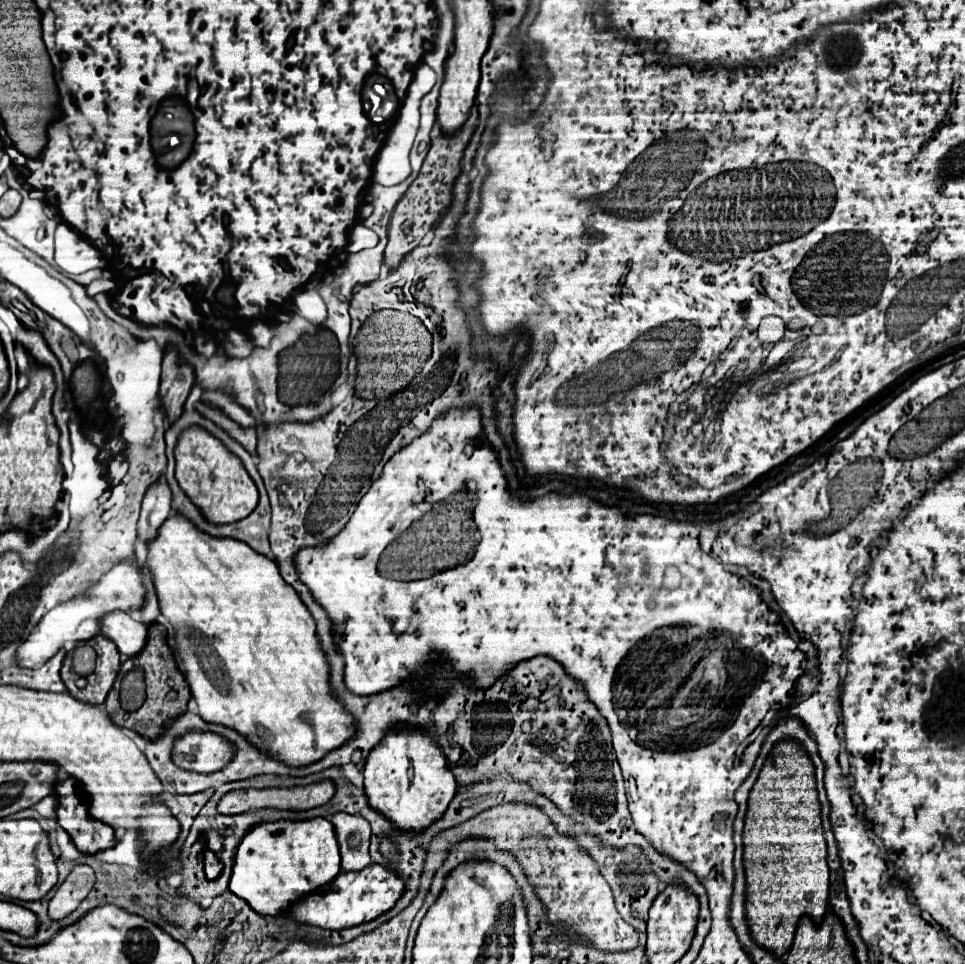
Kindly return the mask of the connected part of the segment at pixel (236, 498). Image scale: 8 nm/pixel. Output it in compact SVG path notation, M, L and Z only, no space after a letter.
M187 428L179 444L175 448L175 476L181 490L189 496L189 500L201 510L203 518L211 524L229 524L243 520L255 508L259 496L253 480L247 476L239 458L233 456L217 438L213 438L203 428Z

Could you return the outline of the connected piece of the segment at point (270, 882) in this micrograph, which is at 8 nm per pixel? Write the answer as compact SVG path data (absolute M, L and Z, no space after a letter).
M323 818L305 822L265 822L245 834L237 848L229 890L261 916L283 916L291 906L341 872L333 826Z

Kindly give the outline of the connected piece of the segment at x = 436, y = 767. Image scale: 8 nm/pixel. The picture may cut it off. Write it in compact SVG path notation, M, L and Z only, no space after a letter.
M403 728L399 732L389 732L383 742L369 752L367 764L365 764L365 794L367 794L367 804L383 814L391 826L399 832L413 832L421 834L425 832L435 820L443 816L447 810L451 796L455 796L455 778L451 772L447 772L447 762L443 760L443 754L439 748L435 748L435 742L431 736L423 736L423 732L415 728Z

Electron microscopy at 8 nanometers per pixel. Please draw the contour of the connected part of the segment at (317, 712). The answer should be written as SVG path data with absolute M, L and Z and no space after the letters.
M177 512L171 514L171 518L167 518L167 524L163 524L163 528L159 528L159 536L147 546L147 568L153 576L155 588L157 588L157 596L159 596L159 606L161 606L161 614L169 620L169 640L171 640L171 648L185 672L185 678L189 682L191 694L199 706L199 716L209 722L209 724L221 724L227 726L235 732L239 732L251 746L255 746L259 752L287 764L293 768L299 766L309 766L313 762L323 760L331 750L341 748L345 742L349 742L355 736L355 718L343 708L343 704L339 700L335 700L331 682L329 682L329 662L325 658L325 652L321 650L319 638L317 638L317 630L315 630L315 620L311 618L307 606L301 602L299 594L281 578L277 564L267 558L267 556L259 556L257 552L251 552L251 548L247 548L247 544L239 544L239 540L227 540L227 538L211 538L205 536L203 532L191 528L189 520L183 520L183 516L179 516Z

